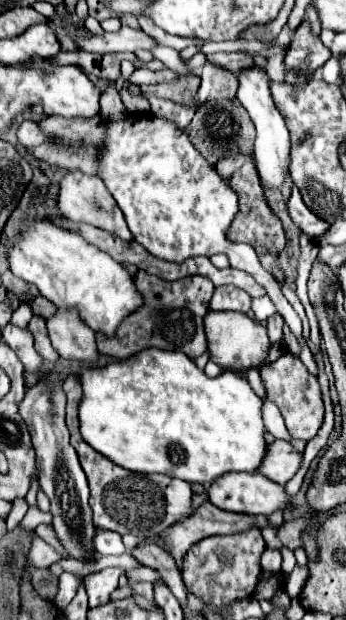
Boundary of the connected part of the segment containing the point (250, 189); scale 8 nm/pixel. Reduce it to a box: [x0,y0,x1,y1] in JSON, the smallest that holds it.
[216,155,286,253]

